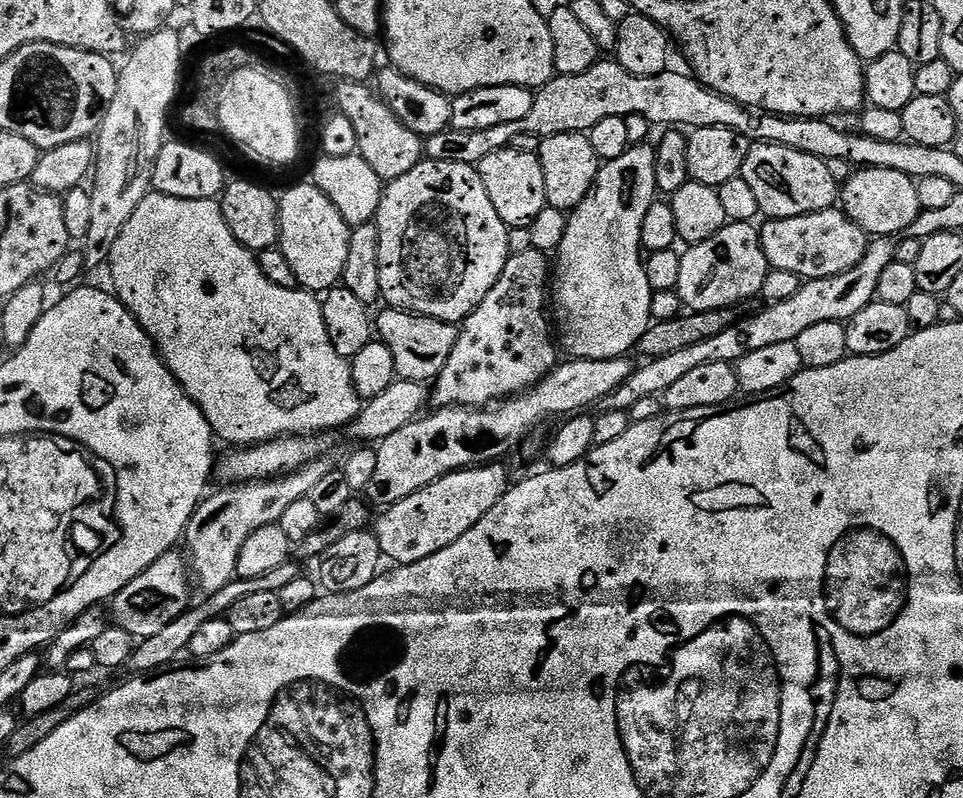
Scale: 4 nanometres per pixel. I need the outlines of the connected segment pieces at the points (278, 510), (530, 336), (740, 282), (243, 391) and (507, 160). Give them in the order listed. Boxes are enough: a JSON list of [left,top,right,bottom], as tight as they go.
[[186,458,334,594],[430,250,558,408],[676,223,770,312],[106,190,362,446],[478,147,548,228]]

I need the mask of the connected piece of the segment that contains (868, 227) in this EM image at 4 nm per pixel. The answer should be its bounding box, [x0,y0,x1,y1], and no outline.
[842,168,922,238]

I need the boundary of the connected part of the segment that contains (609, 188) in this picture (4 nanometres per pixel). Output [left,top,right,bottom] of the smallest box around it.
[554,142,658,360]

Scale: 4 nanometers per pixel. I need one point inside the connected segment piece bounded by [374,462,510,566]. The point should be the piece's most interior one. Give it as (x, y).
(435, 517)

